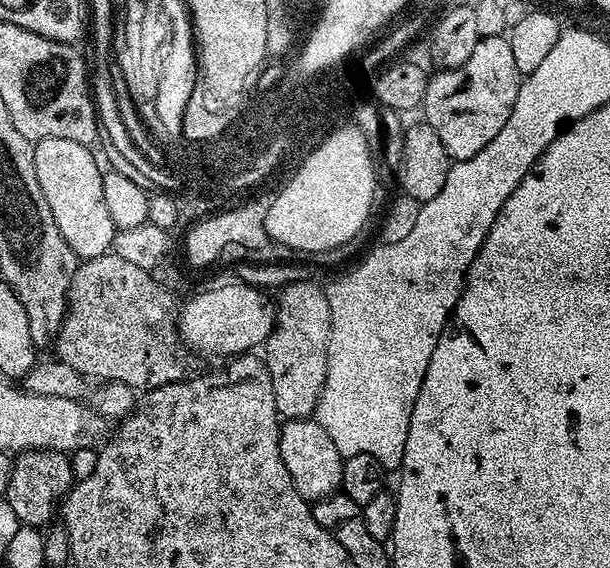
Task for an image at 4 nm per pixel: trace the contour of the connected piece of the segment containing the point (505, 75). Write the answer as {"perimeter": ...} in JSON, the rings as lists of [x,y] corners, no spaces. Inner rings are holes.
{"perimeter":[[[504,35],[481,38],[474,45],[470,59],[472,63],[468,67],[460,67],[452,75],[440,75],[432,88],[425,90],[422,104],[423,118],[438,133],[452,161],[474,157],[474,153],[482,153],[494,141],[494,136],[510,118],[522,82],[514,53]]]}

